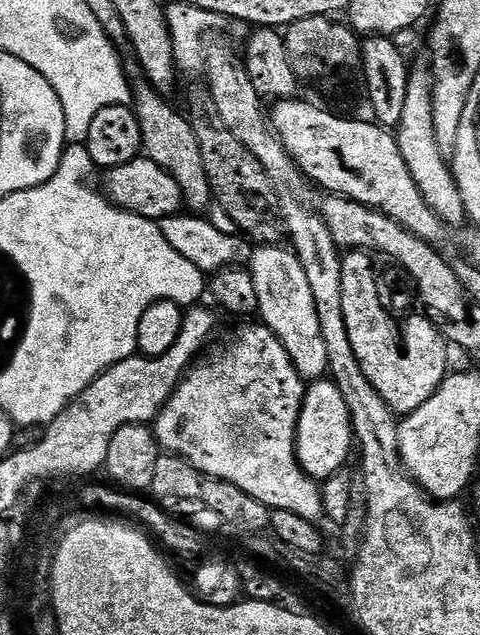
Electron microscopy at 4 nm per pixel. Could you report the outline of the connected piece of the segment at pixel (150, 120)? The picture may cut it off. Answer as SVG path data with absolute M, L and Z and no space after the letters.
M145 78L135 79L132 84L132 107L142 131L142 152L146 159L154 160L180 185L185 207L191 213L202 214L211 207L212 193L207 171L204 170L203 155L187 117L169 104L167 97L158 92Z

